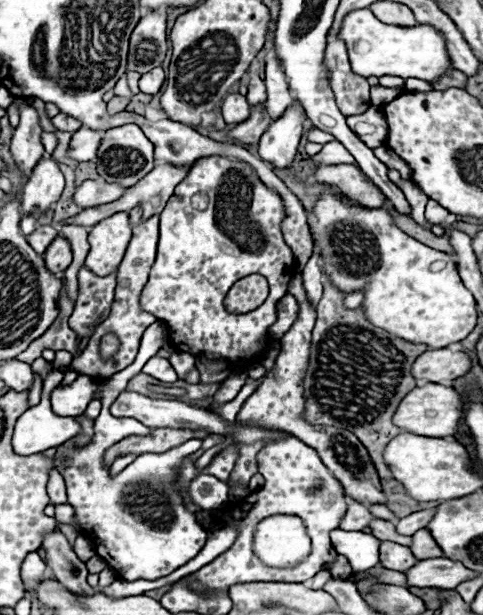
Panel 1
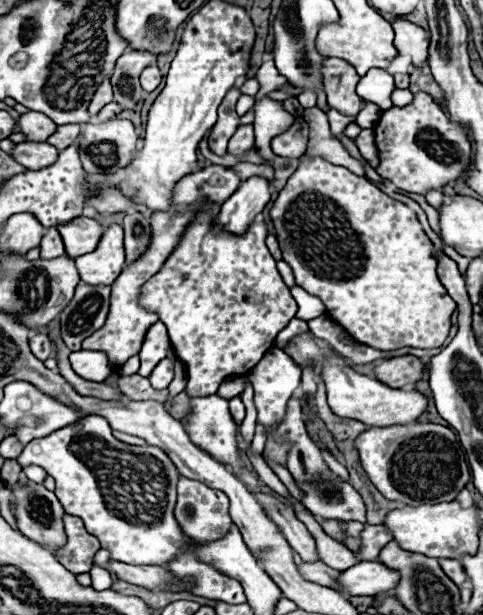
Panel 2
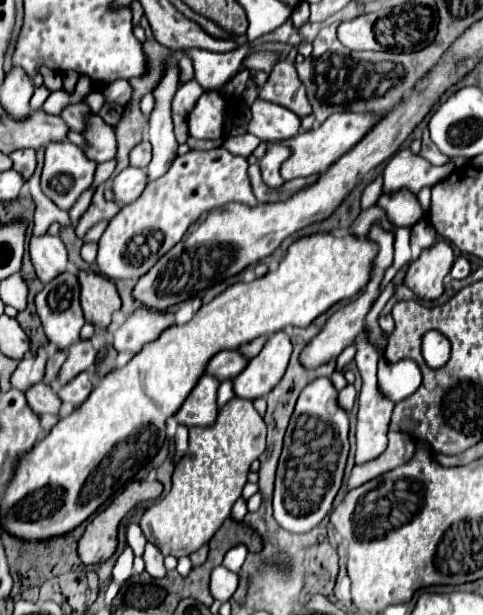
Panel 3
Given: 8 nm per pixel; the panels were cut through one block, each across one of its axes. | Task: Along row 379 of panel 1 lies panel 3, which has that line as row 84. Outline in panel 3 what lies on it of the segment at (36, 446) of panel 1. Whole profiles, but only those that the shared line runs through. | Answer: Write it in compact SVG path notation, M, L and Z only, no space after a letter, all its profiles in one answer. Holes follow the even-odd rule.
M41 66L39 70L42 76L44 76L44 84L50 90L62 90L62 76L60 76L60 72L54 72L54 70L46 66Z

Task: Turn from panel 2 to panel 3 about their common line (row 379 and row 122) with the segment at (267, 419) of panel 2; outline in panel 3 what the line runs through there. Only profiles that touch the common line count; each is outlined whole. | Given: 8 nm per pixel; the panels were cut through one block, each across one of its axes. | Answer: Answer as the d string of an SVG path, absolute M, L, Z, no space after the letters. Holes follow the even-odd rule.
M256 98L250 106L252 120L248 122L248 132L258 136L262 142L278 142L298 134L300 118L280 104Z

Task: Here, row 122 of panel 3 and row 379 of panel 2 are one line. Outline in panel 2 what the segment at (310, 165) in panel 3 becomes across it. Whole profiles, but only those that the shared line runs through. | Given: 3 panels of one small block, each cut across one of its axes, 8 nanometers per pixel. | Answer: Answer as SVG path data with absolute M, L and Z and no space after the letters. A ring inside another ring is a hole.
M302 332L302 334L294 336L294 340L290 340L284 346L284 352L298 366L302 366L302 368L304 366L314 366L316 370L320 370L322 380L326 384L328 406L340 418L352 418L352 420L358 420L366 426L394 426L394 424L416 422L418 416L426 410L428 398L424 394L418 394L414 390L404 392L404 390L388 388L382 382L378 382L376 378L356 374L338 354L334 354L332 348L328 348L324 344L318 344L318 338L312 336L310 332Z

